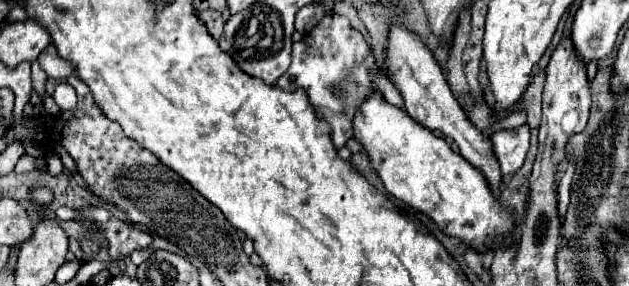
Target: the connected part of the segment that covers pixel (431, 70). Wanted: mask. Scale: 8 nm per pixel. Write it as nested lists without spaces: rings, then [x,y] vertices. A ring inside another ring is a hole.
[[[396,25],[390,31],[388,69],[384,73],[394,83],[394,87],[402,93],[406,113],[416,123],[428,127],[430,131],[440,129],[446,135],[450,135],[458,143],[460,155],[464,159],[468,159],[474,167],[478,167],[486,175],[486,179],[490,183],[490,189],[494,191],[496,197],[500,197],[500,179],[502,179],[502,173],[500,173],[500,167],[498,167],[498,163],[496,163],[496,159],[492,155],[490,139],[468,121],[464,109],[460,107],[458,99],[450,91],[444,75],[442,75],[442,69],[436,63],[436,59],[432,57],[432,53],[424,47],[424,43],[414,33],[406,31],[402,25]]]

